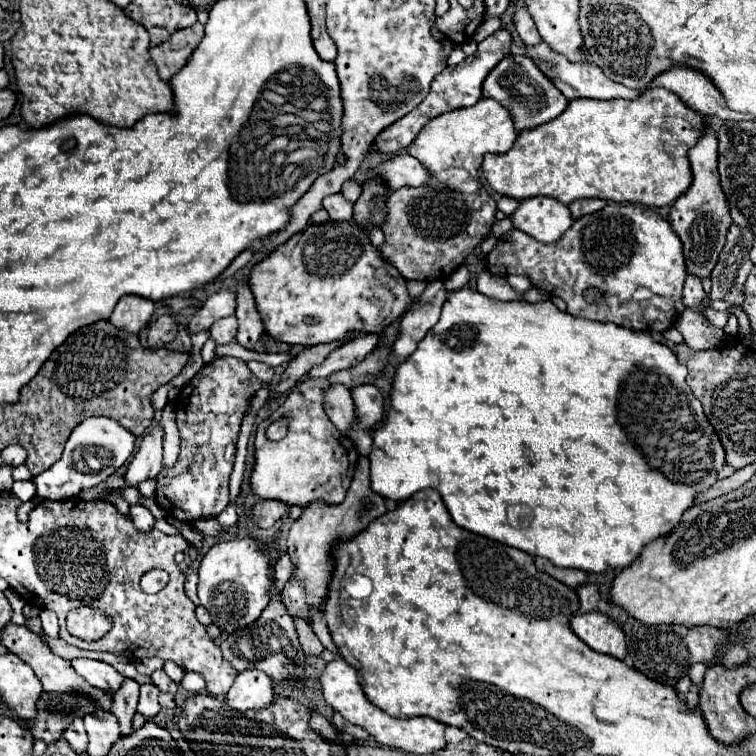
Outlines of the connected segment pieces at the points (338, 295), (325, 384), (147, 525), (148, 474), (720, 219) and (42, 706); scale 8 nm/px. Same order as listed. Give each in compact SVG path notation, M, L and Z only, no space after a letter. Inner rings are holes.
M354 221L312 223L302 233L292 235L286 243L278 245L266 259L252 267L250 289L266 333L276 341L304 347L342 339L350 331L378 333L396 321L412 301L406 291L406 281L376 253L366 231L362 231Z
M380 333L380 341L376 349L358 365L346 371L338 371L326 379L306 379L298 383L288 393L286 401L268 419L264 419L258 425L256 443L254 443L256 465L252 473L252 491L258 497L278 499L288 505L300 505L300 507L306 507L308 503L316 499L324 499L328 503L340 503L346 497L346 491L352 481L352 469L358 463L358 451L348 437L334 431L334 425L330 423L330 419L326 417L322 409L322 399L326 391L336 383L342 383L348 389L354 389L358 385L372 383L378 379L378 375L388 365L388 355L390 355L390 345L386 345L382 337L384 335ZM286 415L290 417L288 435L280 441L270 441L266 437L266 427L272 421L286 417Z
M130 505L130 513L132 513L132 523L134 527L138 527L140 531L150 531L154 527L154 515L142 507L142 505Z
M154 425L142 439L138 453L130 461L124 481L128 487L138 487L142 481L152 479L162 469L162 429Z
M712 125L704 127L704 133L696 147L688 151L690 167L692 167L692 185L690 189L680 195L674 205L670 207L670 225L680 237L684 245L684 259L688 273L698 277L708 277L718 261L718 255L726 243L728 227L732 225L730 209L726 203L726 195L720 187L720 173L718 173L718 137Z
M44 693L38 701L38 717L26 721L26 725L36 739L54 743L56 739L62 737L62 733L66 731L66 727L72 723L74 717L92 713L96 707L98 705L88 697Z

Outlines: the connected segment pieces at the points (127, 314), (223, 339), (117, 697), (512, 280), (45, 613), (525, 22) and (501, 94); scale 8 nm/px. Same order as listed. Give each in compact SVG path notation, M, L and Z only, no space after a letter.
M124 295L114 313L110 315L110 323L122 331L130 331L132 335L140 335L154 315L154 301L138 297L138 295Z
M230 315L230 317L224 317L220 321L216 321L212 327L210 327L210 337L222 345L222 343L232 343L234 337L236 337L236 331L238 331L238 323L236 323L236 317Z
M124 677L126 683L122 683L122 691L116 691L114 693L114 705L112 705L112 713L118 717L120 721L120 733L122 735L128 735L132 733L130 729L130 723L132 723L132 717L136 713L136 703L138 703L138 691L140 691L140 685L138 681L130 679L130 677Z
M508 275L506 277L506 281L508 281L508 285L516 291L516 293L526 293L528 289L532 289L532 283L530 283L530 279L526 277L526 275Z
M42 609L40 619L42 619L42 629L44 629L44 633L46 633L48 637L56 639L56 637L58 637L58 617L54 615L54 611Z
M520 9L514 15L514 23L516 23L516 31L518 31L518 35L520 35L524 45L538 45L538 43L542 43L542 37L538 35L536 25L534 25L534 21L532 21L532 17L530 17L530 13L526 9Z
M526 55L504 57L486 77L482 85L482 97L490 97L502 103L512 113L512 119L518 131L548 123L568 107L566 97L552 85L552 81L546 75L542 75L538 65L534 65L534 61Z

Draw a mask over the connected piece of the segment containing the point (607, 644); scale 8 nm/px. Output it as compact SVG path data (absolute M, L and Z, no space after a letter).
M586 613L586 615L574 615L570 619L572 631L588 643L598 653L624 659L626 657L626 639L620 625L610 621L602 613Z

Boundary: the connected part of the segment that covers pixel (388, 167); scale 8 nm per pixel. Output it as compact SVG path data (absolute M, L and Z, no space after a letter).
M408 153L396 155L396 157L384 161L382 165L370 169L368 177L376 175L376 173L382 175L382 179L386 181L386 185L390 189L422 187L422 183L430 181L430 173L426 171L426 167L422 167L422 163L418 163L418 159L414 159Z

